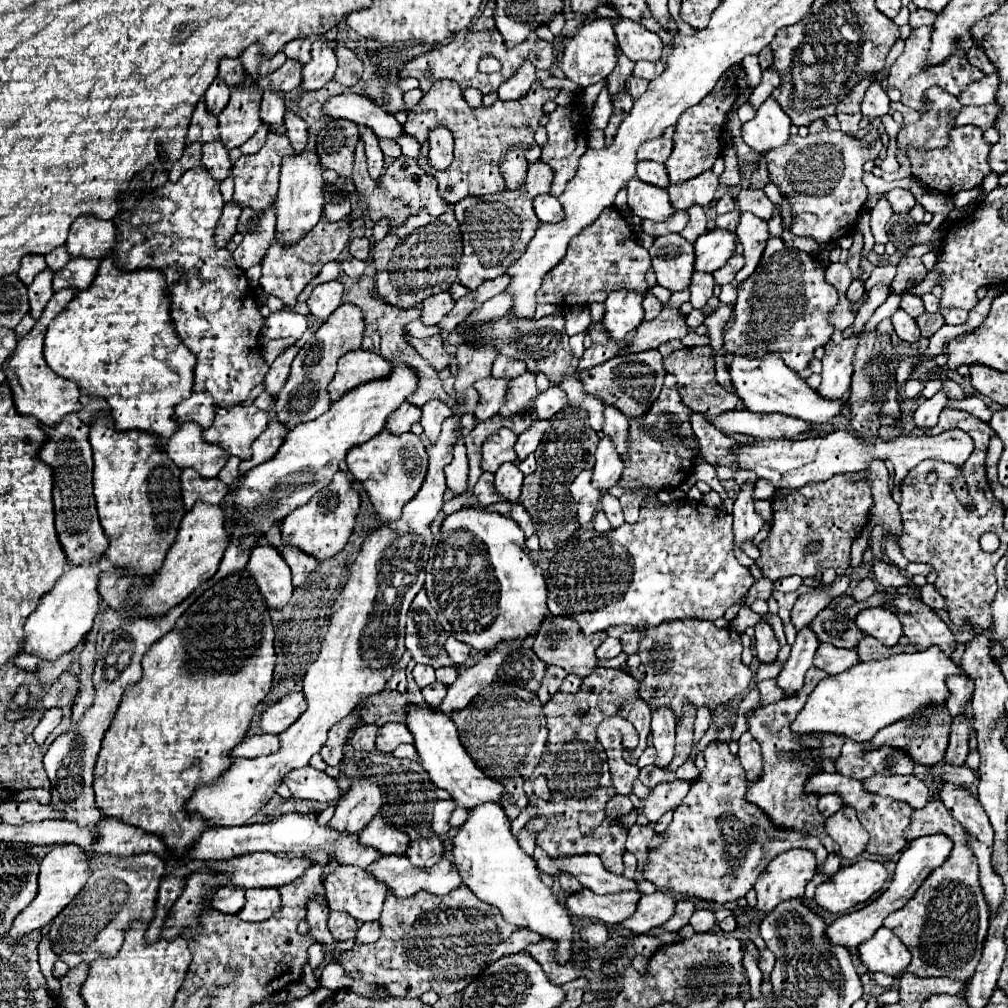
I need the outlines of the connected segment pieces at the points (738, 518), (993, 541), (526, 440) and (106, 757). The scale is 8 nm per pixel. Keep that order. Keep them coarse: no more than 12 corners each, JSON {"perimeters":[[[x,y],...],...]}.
{"perimeters":[[[754,483],[734,501],[734,541],[742,545],[764,525],[754,511]],[[985,533],[980,538],[984,552],[992,553],[1000,546],[997,536]],[[548,421],[532,423],[514,445],[518,461],[524,461],[536,451]],[[246,569],[148,649],[94,771],[96,805],[176,857],[184,805],[232,765],[272,687]]]}

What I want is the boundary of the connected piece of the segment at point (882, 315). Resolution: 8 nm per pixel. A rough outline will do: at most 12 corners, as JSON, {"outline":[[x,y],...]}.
{"outline":[[890,295],[866,323],[874,329],[898,309],[900,295]]}

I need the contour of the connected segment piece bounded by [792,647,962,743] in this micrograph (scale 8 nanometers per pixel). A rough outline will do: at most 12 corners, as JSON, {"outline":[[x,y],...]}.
{"outline":[[940,647],[856,663],[814,687],[792,733],[866,743],[942,709]]}

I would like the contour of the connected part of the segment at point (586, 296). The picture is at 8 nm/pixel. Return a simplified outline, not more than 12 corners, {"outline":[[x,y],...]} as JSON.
{"outline":[[608,207],[568,243],[538,303],[646,293],[650,255]]}

